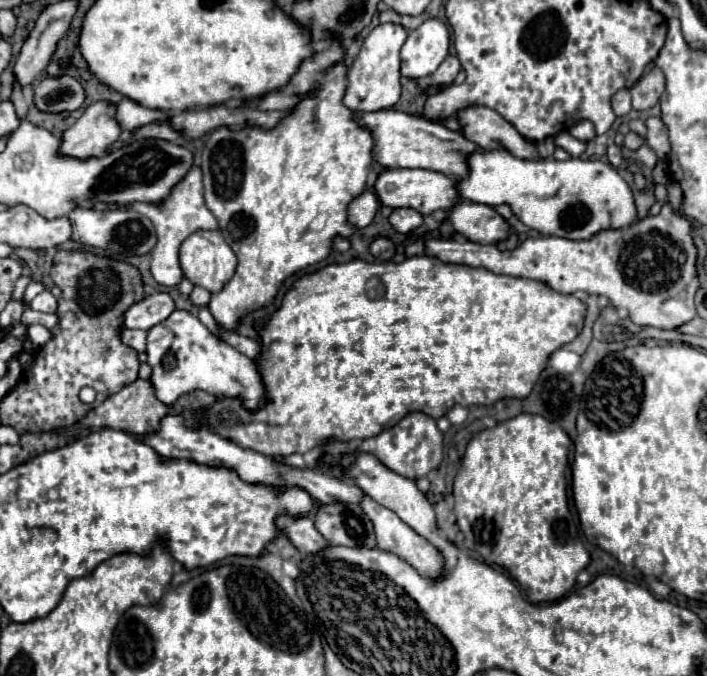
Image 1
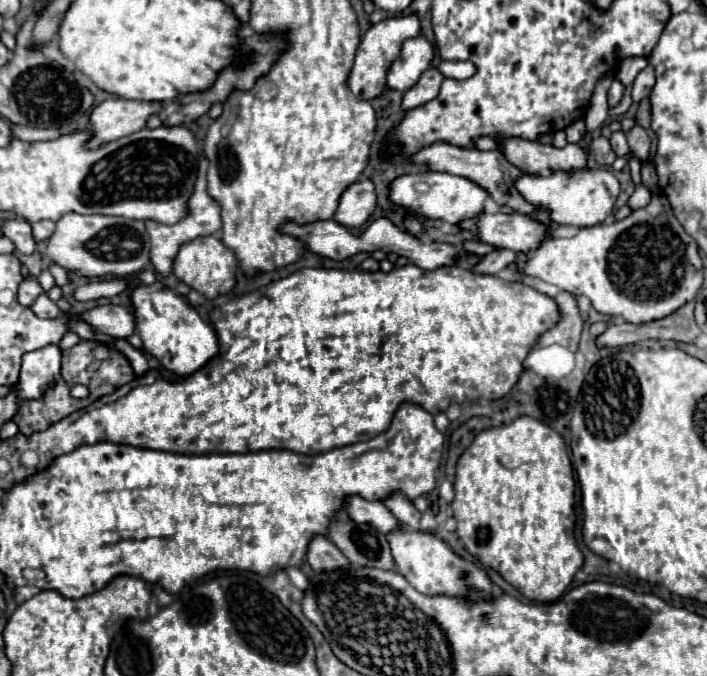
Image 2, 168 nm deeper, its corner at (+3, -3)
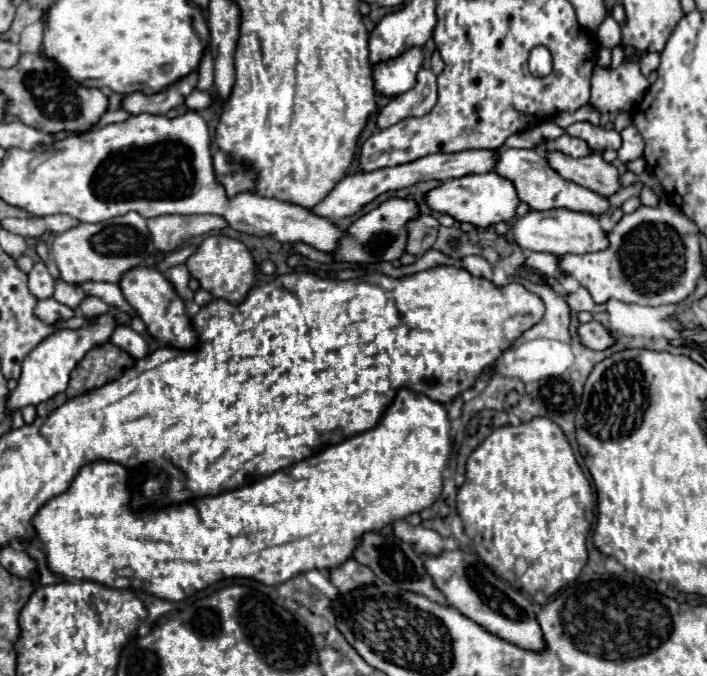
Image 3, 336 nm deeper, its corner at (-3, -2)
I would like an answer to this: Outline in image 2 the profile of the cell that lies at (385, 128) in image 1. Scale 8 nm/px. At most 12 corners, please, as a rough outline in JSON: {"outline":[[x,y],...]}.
{"outline":[[438,142],[410,160],[488,190],[520,214],[540,208],[518,194],[526,172],[502,152]]}

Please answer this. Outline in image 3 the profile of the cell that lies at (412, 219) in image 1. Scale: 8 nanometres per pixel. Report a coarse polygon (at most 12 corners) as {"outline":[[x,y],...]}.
{"outline":[[432,215],[408,221],[406,251],[420,257],[436,241]]}

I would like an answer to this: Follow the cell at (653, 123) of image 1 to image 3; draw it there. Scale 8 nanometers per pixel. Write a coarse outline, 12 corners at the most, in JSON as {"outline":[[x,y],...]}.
{"outline":[[630,125],[622,135],[618,159],[628,163],[642,157],[644,139]]}

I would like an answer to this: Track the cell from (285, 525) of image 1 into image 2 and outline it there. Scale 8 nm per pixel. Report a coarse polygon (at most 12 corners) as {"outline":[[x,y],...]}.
{"outline":[[324,536],[308,548],[314,572],[350,568],[350,560]]}

